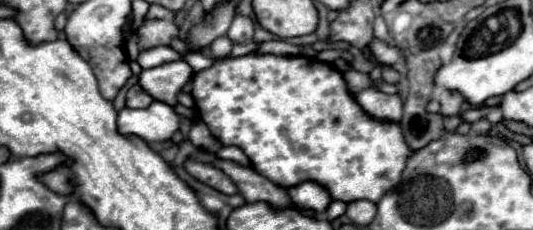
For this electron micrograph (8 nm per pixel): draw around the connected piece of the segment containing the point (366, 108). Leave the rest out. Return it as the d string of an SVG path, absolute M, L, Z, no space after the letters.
M373 87L361 91L355 101L363 109L365 115L377 121L393 121L399 123L403 117L403 101L399 95L385 95Z

